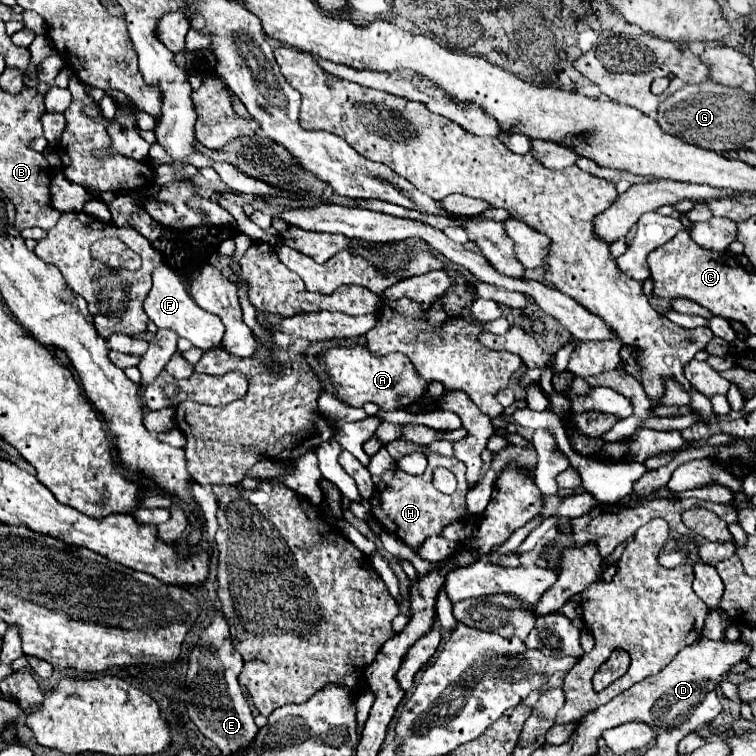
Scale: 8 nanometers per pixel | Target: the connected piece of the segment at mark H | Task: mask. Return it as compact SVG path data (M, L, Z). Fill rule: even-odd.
M396 440L396 442L388 444L386 448L392 456L392 468L388 468L380 476L380 484L376 486L376 492L370 498L370 504L372 504L372 516L376 518L378 524L388 528L390 534L396 534L410 550L416 550L418 546L424 544L426 538L438 536L452 522L466 522L466 524L472 524L472 526L478 522L478 516L472 516L466 508L468 484L466 484L466 466L464 466L464 462L460 462L454 456L448 458L448 456L436 454L428 448L428 444L414 444L414 442L408 442L408 440ZM414 452L424 454L426 460L428 460L428 468L422 476L412 476L412 474L406 474L404 470L398 468L398 460L402 456L414 454ZM438 466L448 468L458 480L458 488L452 496L446 496L446 494L438 492L432 484L432 470L438 468Z

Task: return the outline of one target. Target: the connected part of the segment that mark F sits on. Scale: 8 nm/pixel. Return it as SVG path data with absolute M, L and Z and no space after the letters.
M166 264L158 266L152 270L152 290L148 292L148 298L144 302L144 312L148 314L148 318L158 326L158 328L172 328L176 330L182 338L188 338L194 346L202 348L204 352L210 348L218 348L224 336L224 324L220 322L220 318L200 310L200 306L196 306L196 302L192 302L184 282L180 280L180 276L168 268Z

